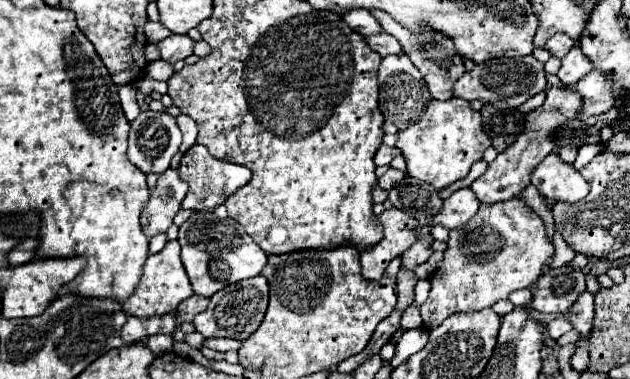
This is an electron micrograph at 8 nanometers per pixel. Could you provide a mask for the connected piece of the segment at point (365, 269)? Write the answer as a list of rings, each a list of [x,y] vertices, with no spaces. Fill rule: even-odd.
[[[384,209],[380,215],[380,227],[384,237],[366,251],[360,251],[360,265],[364,279],[380,279],[388,263],[402,255],[416,239],[412,229],[418,227],[418,221],[412,215],[406,215],[400,209]]]

